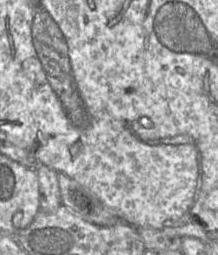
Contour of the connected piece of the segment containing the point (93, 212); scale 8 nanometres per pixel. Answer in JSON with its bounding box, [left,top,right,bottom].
[58,174,121,227]

